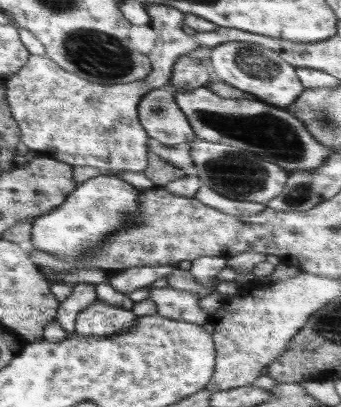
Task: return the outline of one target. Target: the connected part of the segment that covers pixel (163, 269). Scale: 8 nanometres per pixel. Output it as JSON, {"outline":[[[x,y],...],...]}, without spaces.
{"outline":[[[171,264],[130,267],[122,272],[114,273],[109,280],[109,285],[121,293],[128,294],[135,289],[152,285],[153,281],[164,278],[177,268],[179,268],[178,265]]]}

